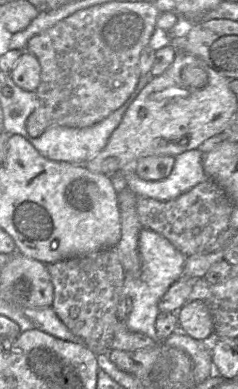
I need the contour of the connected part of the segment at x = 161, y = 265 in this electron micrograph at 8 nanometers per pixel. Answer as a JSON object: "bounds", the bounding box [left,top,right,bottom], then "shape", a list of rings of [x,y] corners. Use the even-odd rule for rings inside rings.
{"bounds":[117,228,186,343],"shape":[[[143,228],[138,241],[141,269],[138,275],[127,275],[117,308],[117,317],[128,329],[152,338],[156,343],[162,341],[156,334],[155,322],[160,313],[158,303],[171,285],[183,274],[186,256],[162,235]]]}

